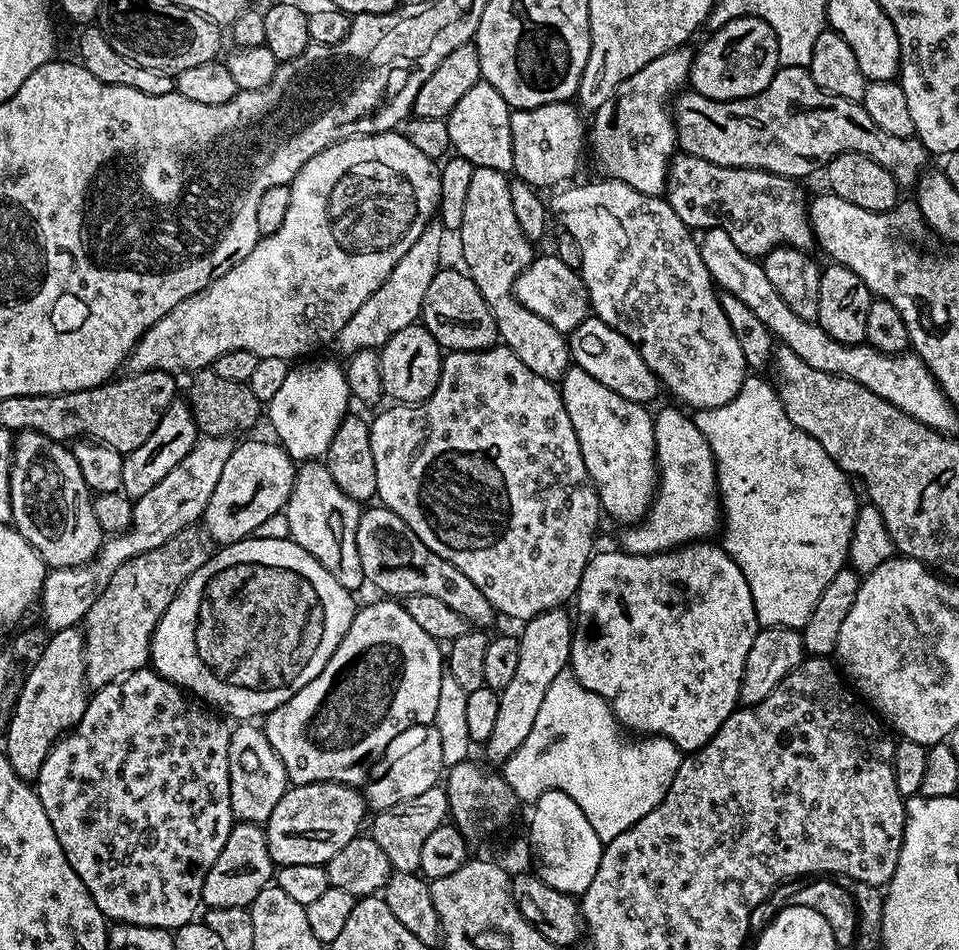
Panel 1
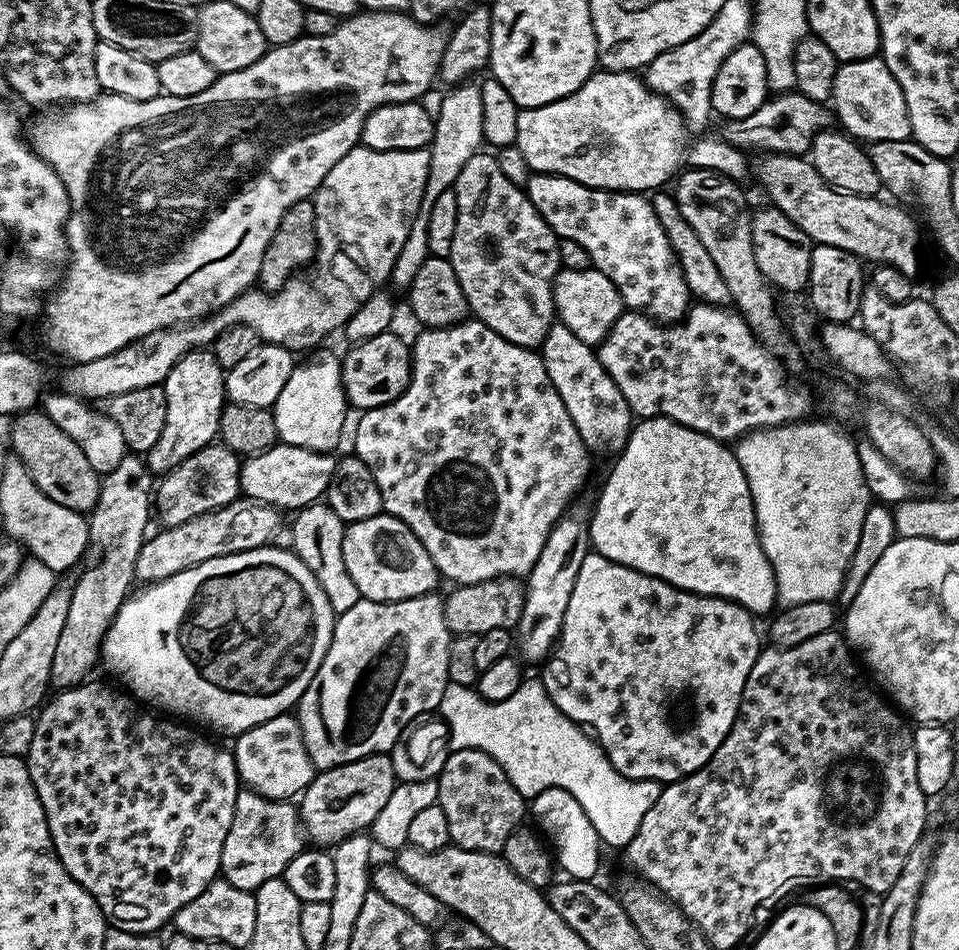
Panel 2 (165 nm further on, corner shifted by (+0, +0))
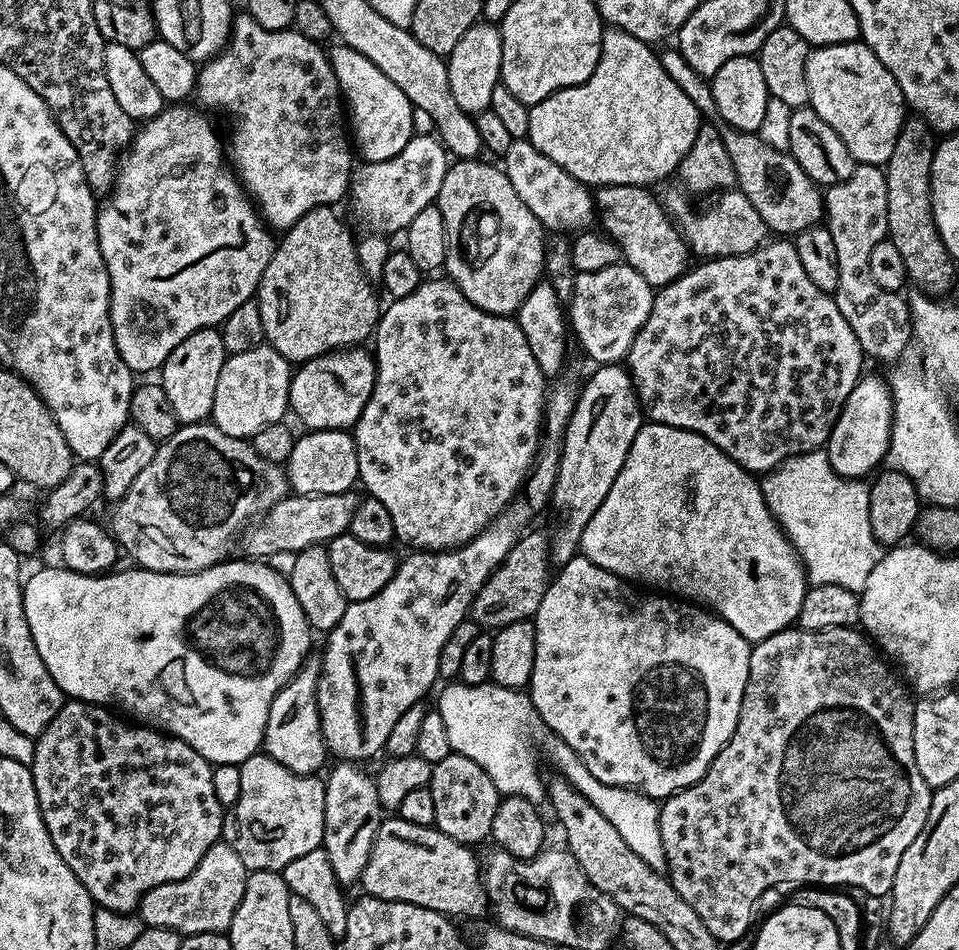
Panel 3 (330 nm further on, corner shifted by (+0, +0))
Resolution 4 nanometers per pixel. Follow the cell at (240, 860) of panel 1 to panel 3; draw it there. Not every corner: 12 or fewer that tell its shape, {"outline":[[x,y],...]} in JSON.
{"outline":[[238,765],[223,843],[249,873],[324,842],[324,780]]}

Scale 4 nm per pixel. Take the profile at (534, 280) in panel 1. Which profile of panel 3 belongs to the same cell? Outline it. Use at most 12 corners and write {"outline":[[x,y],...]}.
{"outline":[[623,262],[576,272],[571,335],[593,365],[618,364],[654,290]]}

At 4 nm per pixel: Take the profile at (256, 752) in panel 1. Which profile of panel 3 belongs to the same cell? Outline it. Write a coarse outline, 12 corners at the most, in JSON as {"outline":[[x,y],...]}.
{"outline":[[319,655],[275,695],[265,755],[303,776],[328,759]]}

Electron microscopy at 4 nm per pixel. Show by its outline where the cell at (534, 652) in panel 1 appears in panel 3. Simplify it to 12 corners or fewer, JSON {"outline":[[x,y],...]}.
{"outline":[[623,363],[579,389],[552,487],[553,565],[577,555],[646,422]]}

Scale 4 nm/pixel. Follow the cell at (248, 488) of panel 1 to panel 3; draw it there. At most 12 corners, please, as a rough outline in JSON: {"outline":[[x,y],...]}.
{"outline":[[348,430],[305,431],[286,465],[298,496],[359,481]]}

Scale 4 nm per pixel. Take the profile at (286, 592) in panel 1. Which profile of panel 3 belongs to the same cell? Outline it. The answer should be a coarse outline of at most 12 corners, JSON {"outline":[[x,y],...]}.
{"outline":[[38,569],[65,697],[238,766],[313,651],[287,576]]}

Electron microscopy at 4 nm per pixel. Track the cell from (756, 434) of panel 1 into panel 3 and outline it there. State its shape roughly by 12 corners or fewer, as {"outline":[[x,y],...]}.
{"outline":[[824,450],[760,480],[809,585],[859,594],[882,546],[869,485]]}

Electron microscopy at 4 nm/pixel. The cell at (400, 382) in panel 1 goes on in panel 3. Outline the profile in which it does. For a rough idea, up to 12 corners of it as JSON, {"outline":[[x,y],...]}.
{"outline":[[367,347],[303,361],[291,415],[314,432],[358,422],[376,381]]}

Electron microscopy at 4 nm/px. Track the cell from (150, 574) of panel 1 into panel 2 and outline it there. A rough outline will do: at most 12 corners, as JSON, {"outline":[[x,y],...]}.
{"outline":[[237,498],[161,527],[138,550],[136,580],[265,547],[273,505]]}

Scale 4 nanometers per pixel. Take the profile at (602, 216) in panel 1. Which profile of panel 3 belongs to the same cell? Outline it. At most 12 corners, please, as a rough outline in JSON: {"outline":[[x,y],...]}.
{"outline":[[526,138],[502,162],[545,229],[593,225],[591,191]]}

